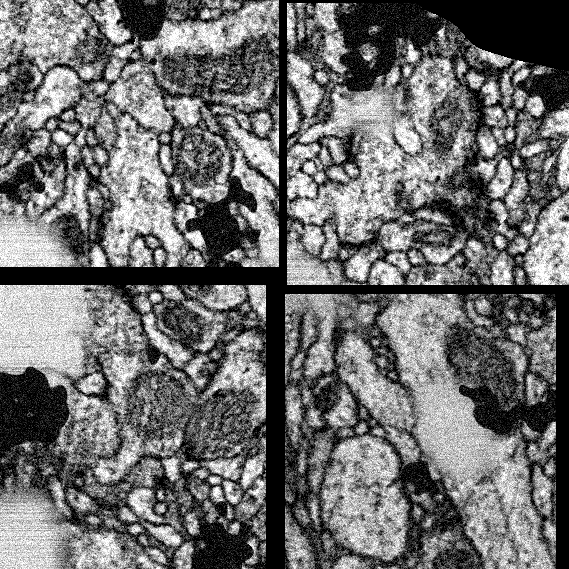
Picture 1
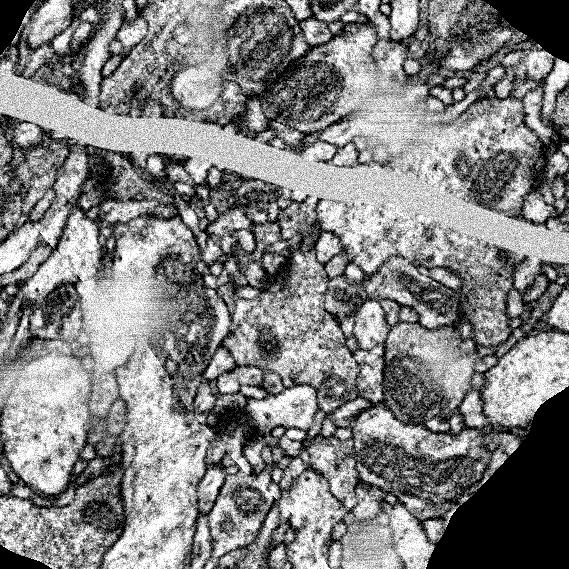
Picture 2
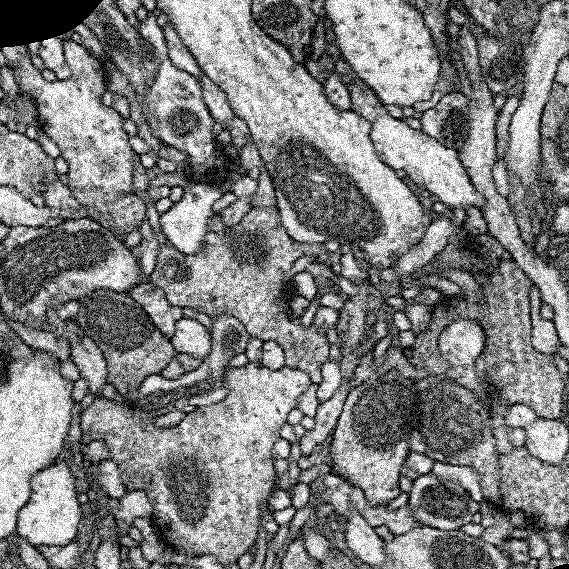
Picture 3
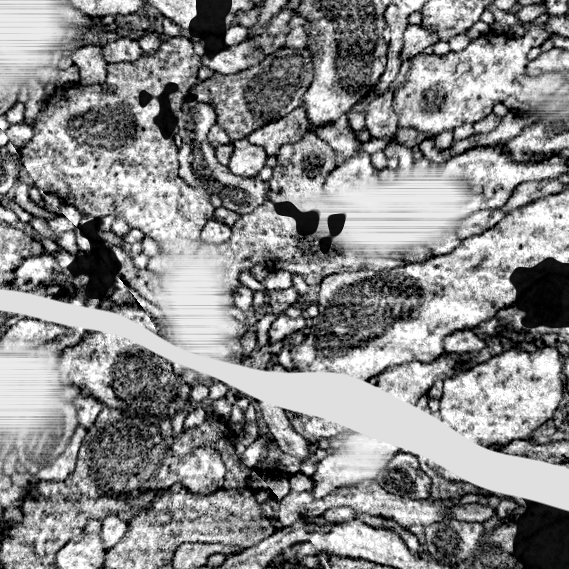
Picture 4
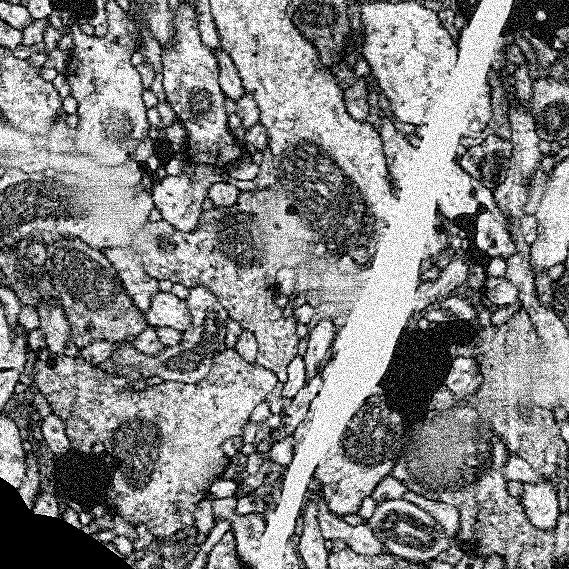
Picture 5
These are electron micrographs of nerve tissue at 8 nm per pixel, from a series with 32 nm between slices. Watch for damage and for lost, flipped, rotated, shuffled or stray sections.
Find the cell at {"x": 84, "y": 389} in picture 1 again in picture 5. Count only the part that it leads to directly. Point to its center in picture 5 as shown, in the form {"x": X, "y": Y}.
{"x": 516, "y": 469}

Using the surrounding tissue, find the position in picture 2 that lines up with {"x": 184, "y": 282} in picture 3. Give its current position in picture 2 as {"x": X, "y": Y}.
{"x": 334, "y": 372}

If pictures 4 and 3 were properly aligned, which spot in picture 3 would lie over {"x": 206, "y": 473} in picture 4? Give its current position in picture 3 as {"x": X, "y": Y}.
{"x": 463, "y": 336}

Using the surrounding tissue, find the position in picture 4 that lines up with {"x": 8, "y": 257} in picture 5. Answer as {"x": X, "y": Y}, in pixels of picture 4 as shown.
{"x": 294, "y": 10}

